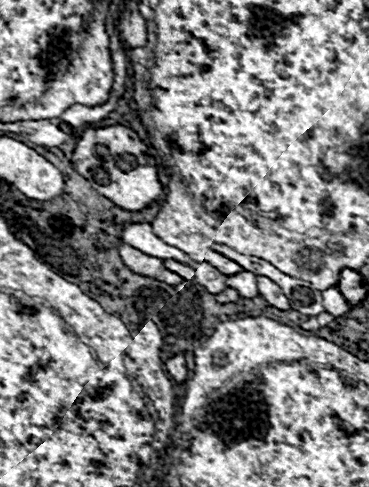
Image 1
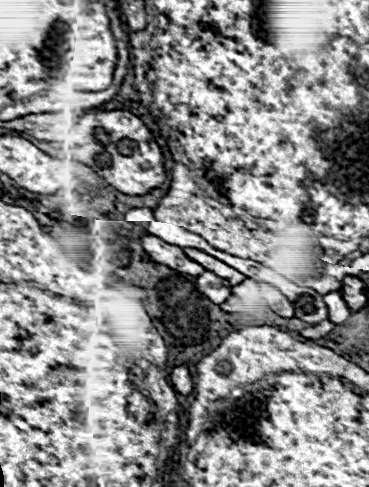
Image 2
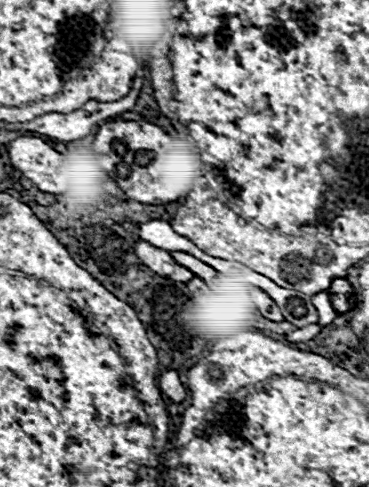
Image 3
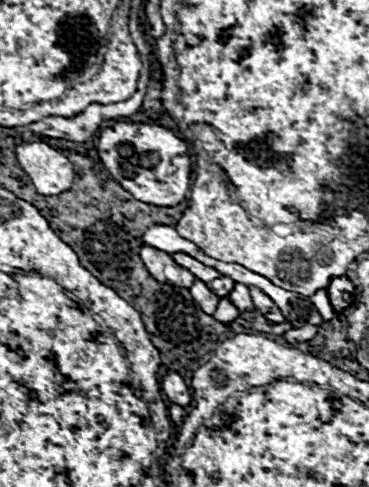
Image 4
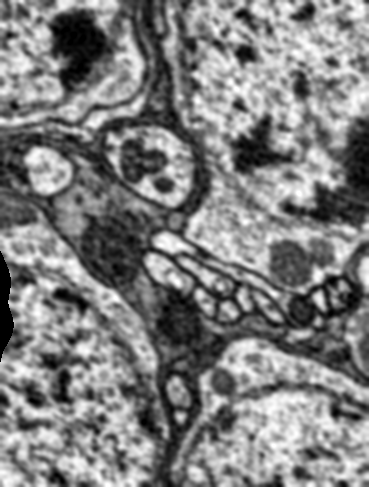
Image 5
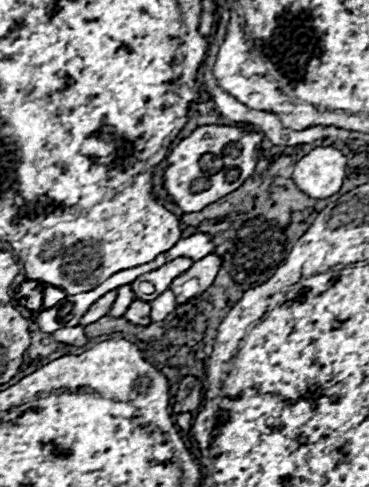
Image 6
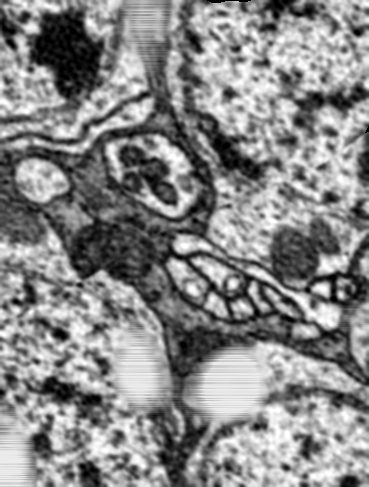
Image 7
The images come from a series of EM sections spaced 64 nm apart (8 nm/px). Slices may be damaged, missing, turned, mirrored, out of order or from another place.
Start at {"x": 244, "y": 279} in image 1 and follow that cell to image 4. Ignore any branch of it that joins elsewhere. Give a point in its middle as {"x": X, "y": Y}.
{"x": 240, "y": 297}

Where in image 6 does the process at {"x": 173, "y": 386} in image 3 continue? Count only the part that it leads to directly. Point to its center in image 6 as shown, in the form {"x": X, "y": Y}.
{"x": 188, "y": 396}

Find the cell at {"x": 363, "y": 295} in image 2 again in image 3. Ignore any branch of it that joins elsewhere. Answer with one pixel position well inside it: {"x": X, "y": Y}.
{"x": 342, "y": 294}

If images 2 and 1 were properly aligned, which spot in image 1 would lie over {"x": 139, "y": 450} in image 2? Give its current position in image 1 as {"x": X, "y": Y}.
{"x": 136, "y": 443}

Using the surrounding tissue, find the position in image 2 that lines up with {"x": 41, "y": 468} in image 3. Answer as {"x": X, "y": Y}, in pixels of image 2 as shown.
{"x": 54, "y": 476}

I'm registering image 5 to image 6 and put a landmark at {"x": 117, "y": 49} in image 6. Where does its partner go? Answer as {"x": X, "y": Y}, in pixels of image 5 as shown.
{"x": 251, "y": 49}

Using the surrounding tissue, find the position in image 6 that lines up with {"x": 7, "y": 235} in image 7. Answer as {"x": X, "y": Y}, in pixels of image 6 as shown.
{"x": 351, "y": 229}

